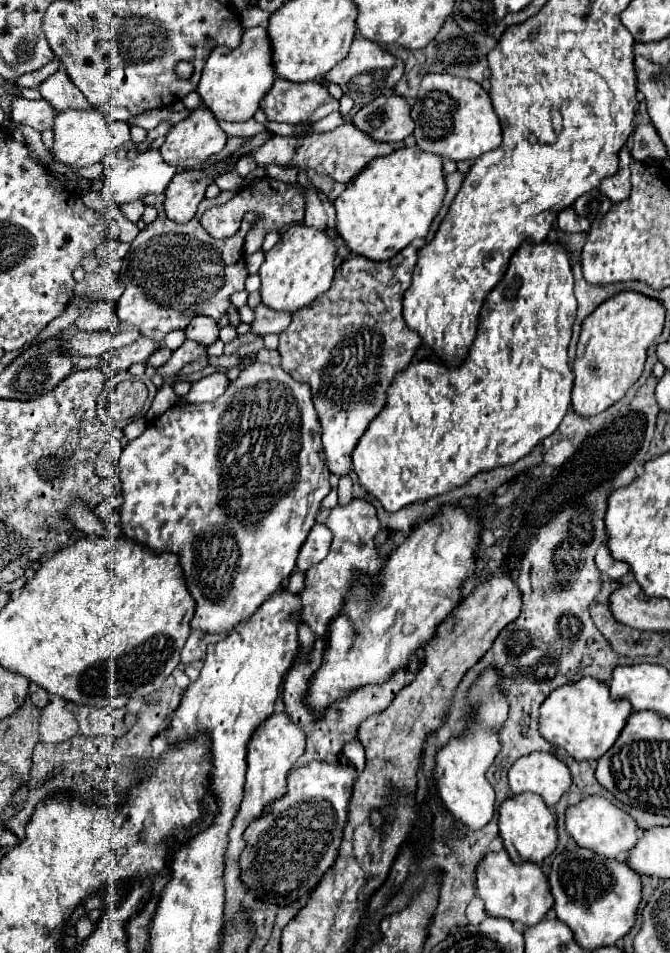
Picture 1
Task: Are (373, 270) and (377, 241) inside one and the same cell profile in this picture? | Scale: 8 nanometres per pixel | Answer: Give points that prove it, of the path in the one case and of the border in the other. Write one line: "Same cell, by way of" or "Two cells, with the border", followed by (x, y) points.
Two cells, with the border (351, 254), (364, 256), (372, 261), (382, 262), (392, 260), (392, 257), (399, 255), (405, 248), (408, 248), (408, 245), (411, 245)

